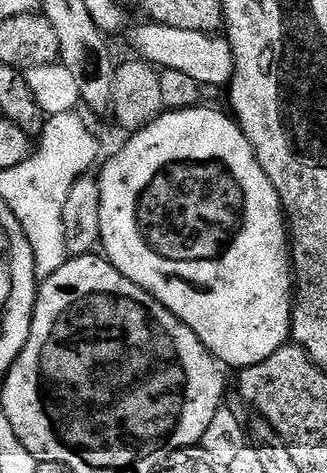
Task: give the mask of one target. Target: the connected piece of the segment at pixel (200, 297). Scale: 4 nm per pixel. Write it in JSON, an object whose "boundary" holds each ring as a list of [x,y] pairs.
{"boundary":[[[198,105],[182,111],[165,111],[148,127],[132,132],[126,138],[129,140],[122,145],[121,152],[114,159],[106,161],[105,168],[97,179],[101,230],[99,247],[104,258],[113,263],[115,269],[123,273],[123,277],[151,293],[151,297],[155,297],[171,314],[179,317],[179,321],[183,321],[183,325],[187,325],[191,333],[199,337],[199,341],[213,354],[218,363],[226,368],[244,369],[251,365],[259,365],[259,361],[267,361],[267,357],[271,357],[271,353],[275,353],[280,347],[284,347],[290,338],[295,290],[291,274],[291,244],[287,238],[287,220],[279,193],[275,185],[271,185],[267,173],[263,173],[247,137],[228,114],[225,116],[221,111],[212,111],[205,106]]]}

